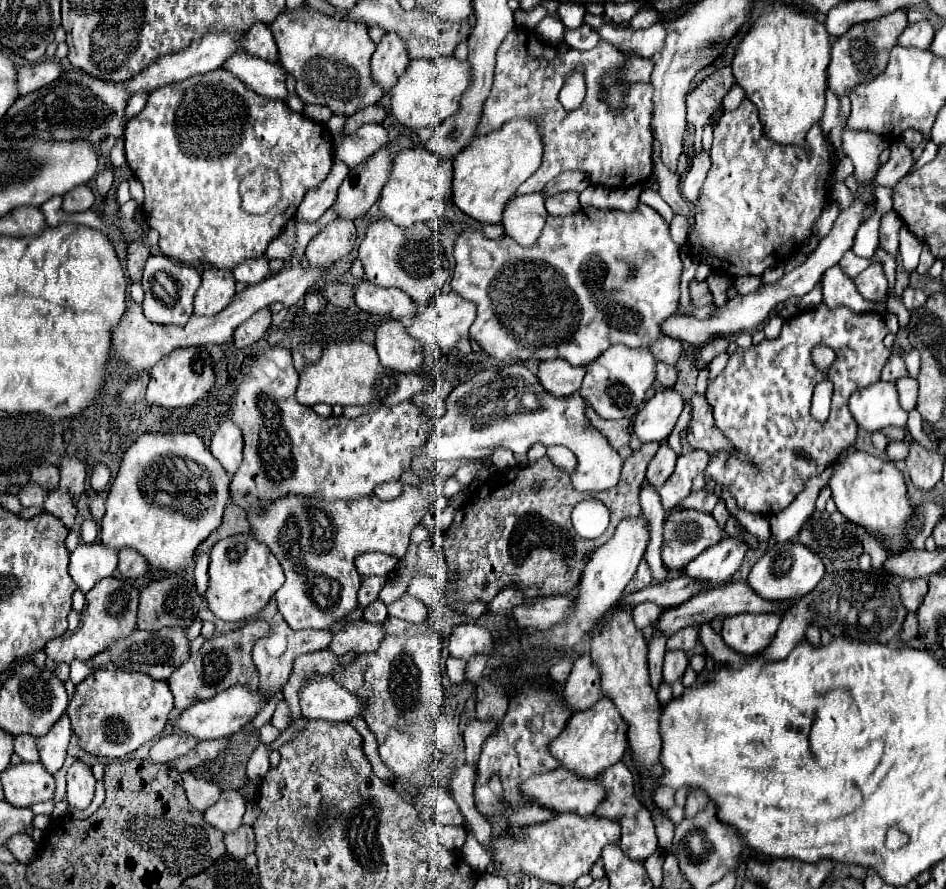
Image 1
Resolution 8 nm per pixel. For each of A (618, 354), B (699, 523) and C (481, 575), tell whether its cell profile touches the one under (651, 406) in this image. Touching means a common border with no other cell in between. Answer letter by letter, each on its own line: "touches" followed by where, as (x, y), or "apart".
A: touches (640, 409)
B: apart
C: touches (651, 441)

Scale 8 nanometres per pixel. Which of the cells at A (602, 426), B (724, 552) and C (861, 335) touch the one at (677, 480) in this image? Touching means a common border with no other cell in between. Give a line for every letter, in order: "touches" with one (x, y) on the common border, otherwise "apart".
A: apart
B: apart
C: touches (707, 463)

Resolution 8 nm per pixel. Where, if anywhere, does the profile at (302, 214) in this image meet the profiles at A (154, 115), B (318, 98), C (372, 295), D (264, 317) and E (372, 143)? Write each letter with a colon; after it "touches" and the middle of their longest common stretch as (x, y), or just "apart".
A: touches (313, 187)
B: apart
C: apart
D: apart
E: touches (343, 162)

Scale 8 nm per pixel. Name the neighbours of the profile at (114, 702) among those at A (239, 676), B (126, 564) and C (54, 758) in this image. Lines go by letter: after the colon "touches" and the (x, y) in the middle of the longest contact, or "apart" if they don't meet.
A: touches (171, 693)
B: apart
C: touches (70, 723)

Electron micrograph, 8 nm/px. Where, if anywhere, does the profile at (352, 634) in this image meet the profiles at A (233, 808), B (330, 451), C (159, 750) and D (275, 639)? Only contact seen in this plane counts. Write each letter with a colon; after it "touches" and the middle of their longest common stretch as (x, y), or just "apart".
A: apart
B: apart
C: apart
D: touches (330, 640)

